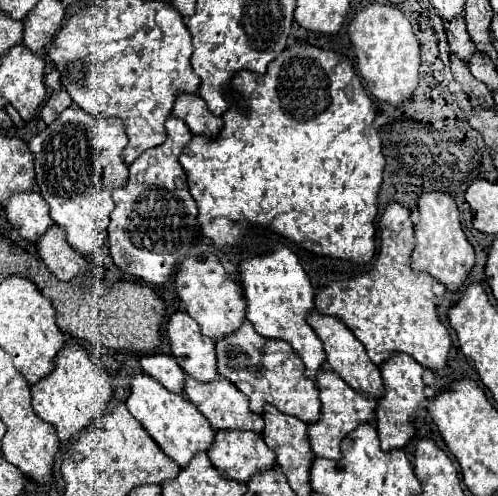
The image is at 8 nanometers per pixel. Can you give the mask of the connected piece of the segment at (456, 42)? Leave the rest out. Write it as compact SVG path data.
M458 16L458 20L450 20L450 24L444 24L446 36L448 36L448 46L450 50L464 62L468 62L476 48L474 42L470 40L468 32L466 32L466 24L464 24L464 16Z

